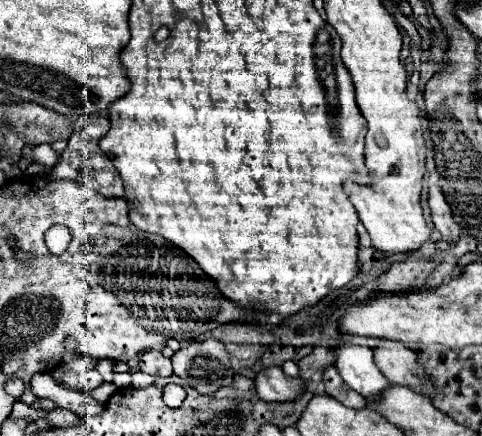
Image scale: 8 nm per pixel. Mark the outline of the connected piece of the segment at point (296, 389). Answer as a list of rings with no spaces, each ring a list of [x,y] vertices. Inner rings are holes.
[[[270,366],[256,374],[256,392],[262,400],[276,400],[276,402],[288,402],[298,398],[298,394],[304,388],[304,382],[300,378],[290,378],[282,372],[280,366]]]

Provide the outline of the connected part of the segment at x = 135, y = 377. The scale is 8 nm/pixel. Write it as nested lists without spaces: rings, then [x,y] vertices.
[[[140,370],[132,372],[132,384],[130,386],[134,386],[134,388],[146,388],[150,384],[154,384],[154,378],[152,376],[148,376],[148,374],[140,372]]]

